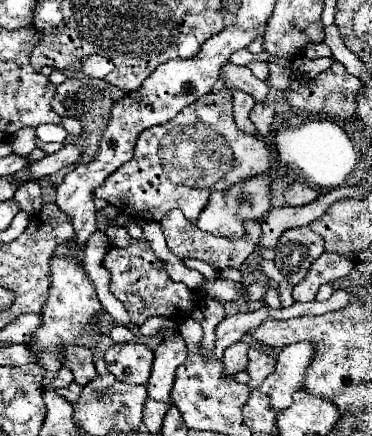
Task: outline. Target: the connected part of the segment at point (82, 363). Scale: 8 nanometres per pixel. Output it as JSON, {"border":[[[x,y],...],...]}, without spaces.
{"border":[[[80,346],[64,348],[62,364],[72,370],[74,380],[80,386],[86,386],[96,376],[96,368],[94,368],[94,360],[92,360],[92,350],[90,348],[80,348]]]}

